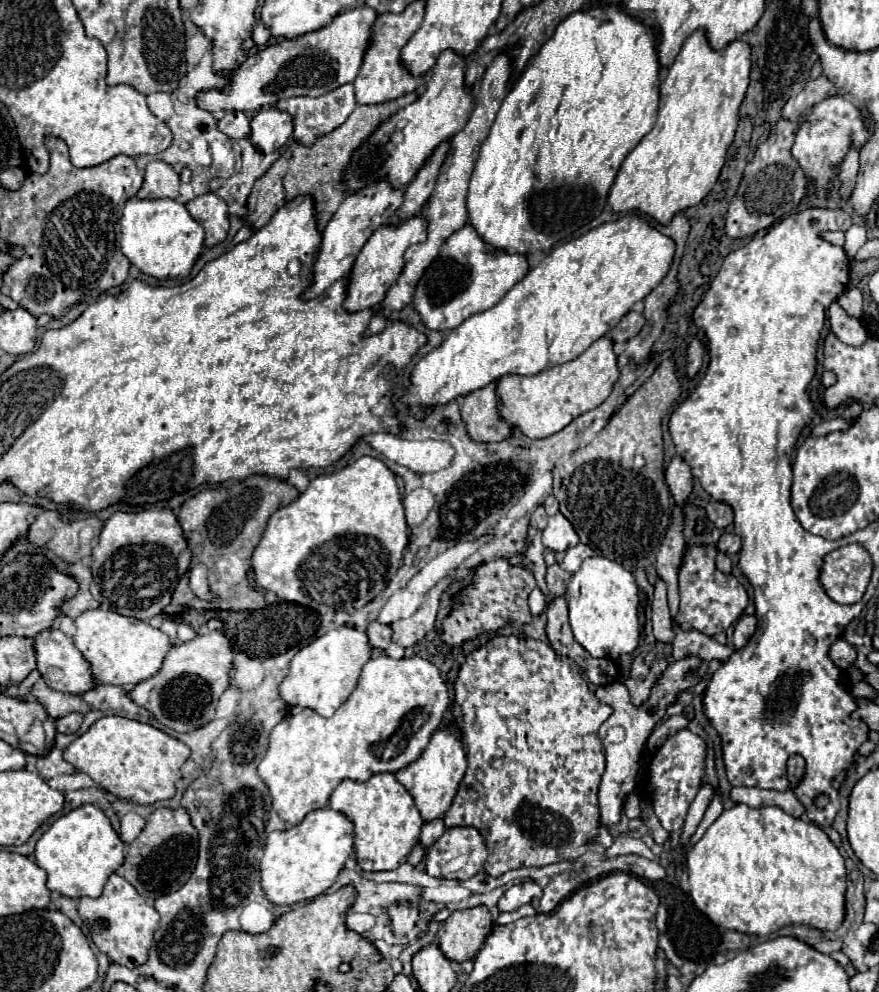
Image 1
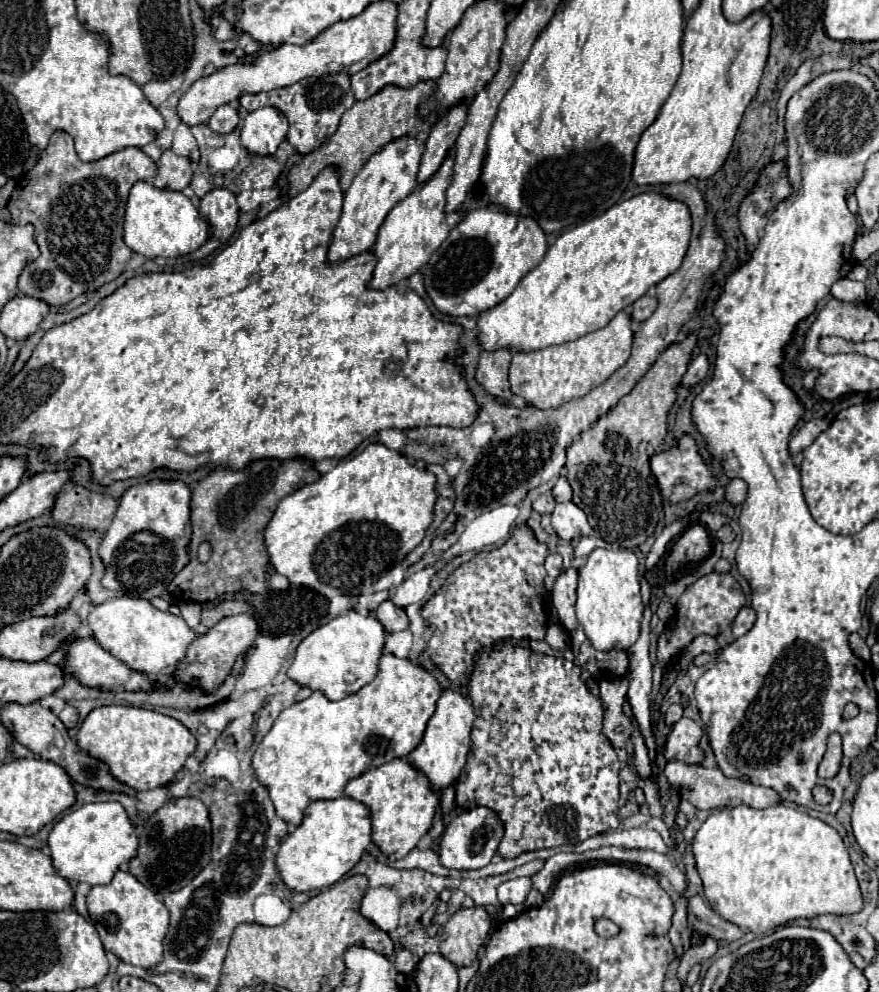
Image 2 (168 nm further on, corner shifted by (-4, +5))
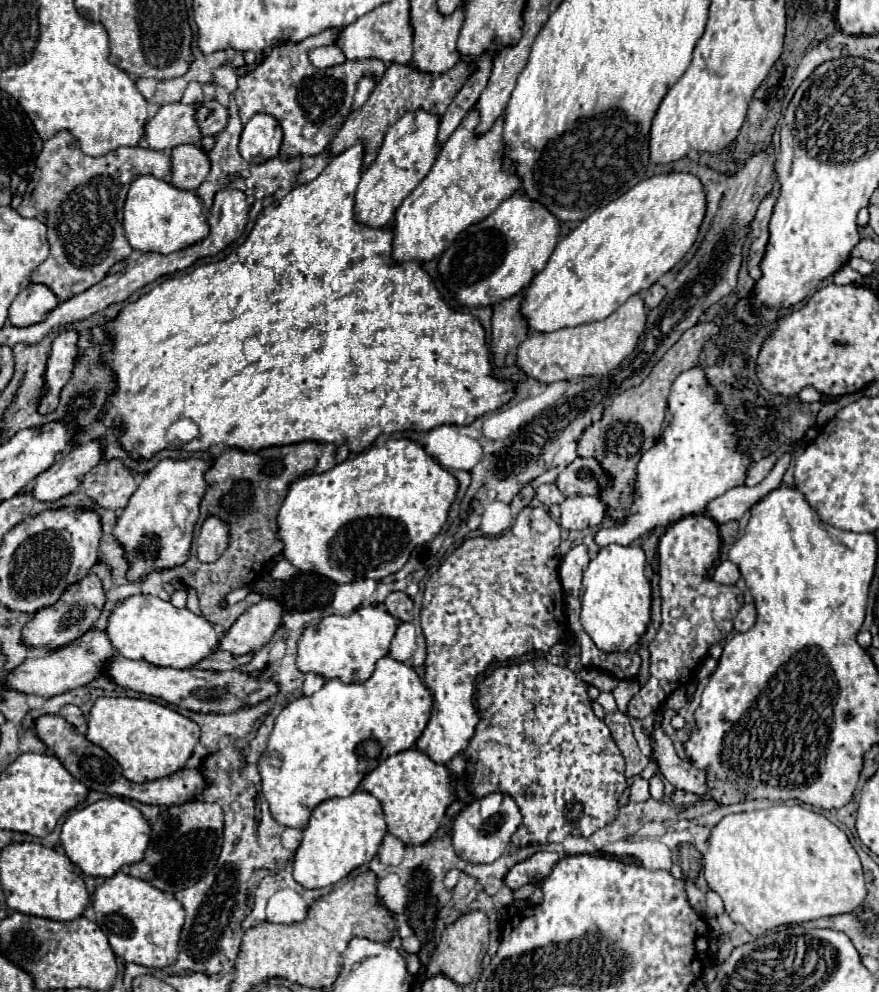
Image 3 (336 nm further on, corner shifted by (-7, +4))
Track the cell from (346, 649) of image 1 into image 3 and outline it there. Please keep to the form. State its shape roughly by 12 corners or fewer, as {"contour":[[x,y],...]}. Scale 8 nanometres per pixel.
{"contour":[[380,606],[304,628],[298,668],[364,682],[398,620]]}

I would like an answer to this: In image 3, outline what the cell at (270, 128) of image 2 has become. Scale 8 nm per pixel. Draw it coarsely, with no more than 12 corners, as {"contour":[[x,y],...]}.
{"contour":[[256,114],[244,126],[240,156],[250,164],[276,158],[282,128]]}

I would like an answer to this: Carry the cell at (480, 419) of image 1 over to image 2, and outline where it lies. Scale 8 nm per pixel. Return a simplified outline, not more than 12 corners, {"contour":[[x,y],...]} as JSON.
{"contour":[[481,351],[475,379],[499,403],[513,397],[507,381],[511,351]]}

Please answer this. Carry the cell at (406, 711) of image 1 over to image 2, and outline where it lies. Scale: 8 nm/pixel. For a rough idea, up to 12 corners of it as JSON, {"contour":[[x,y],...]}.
{"contour":[[385,653],[341,701],[283,709],[253,755],[277,815],[407,757],[439,681]]}

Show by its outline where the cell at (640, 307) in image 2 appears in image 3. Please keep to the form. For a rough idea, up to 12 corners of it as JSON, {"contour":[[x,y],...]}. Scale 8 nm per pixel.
{"contour":[[656,282],[640,296],[648,308],[656,308],[666,288]]}

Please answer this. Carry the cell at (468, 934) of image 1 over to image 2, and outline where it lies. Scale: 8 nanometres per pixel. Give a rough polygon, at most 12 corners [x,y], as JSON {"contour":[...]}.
{"contour":[[485,907],[459,909],[441,929],[439,951],[471,965],[487,943]]}

